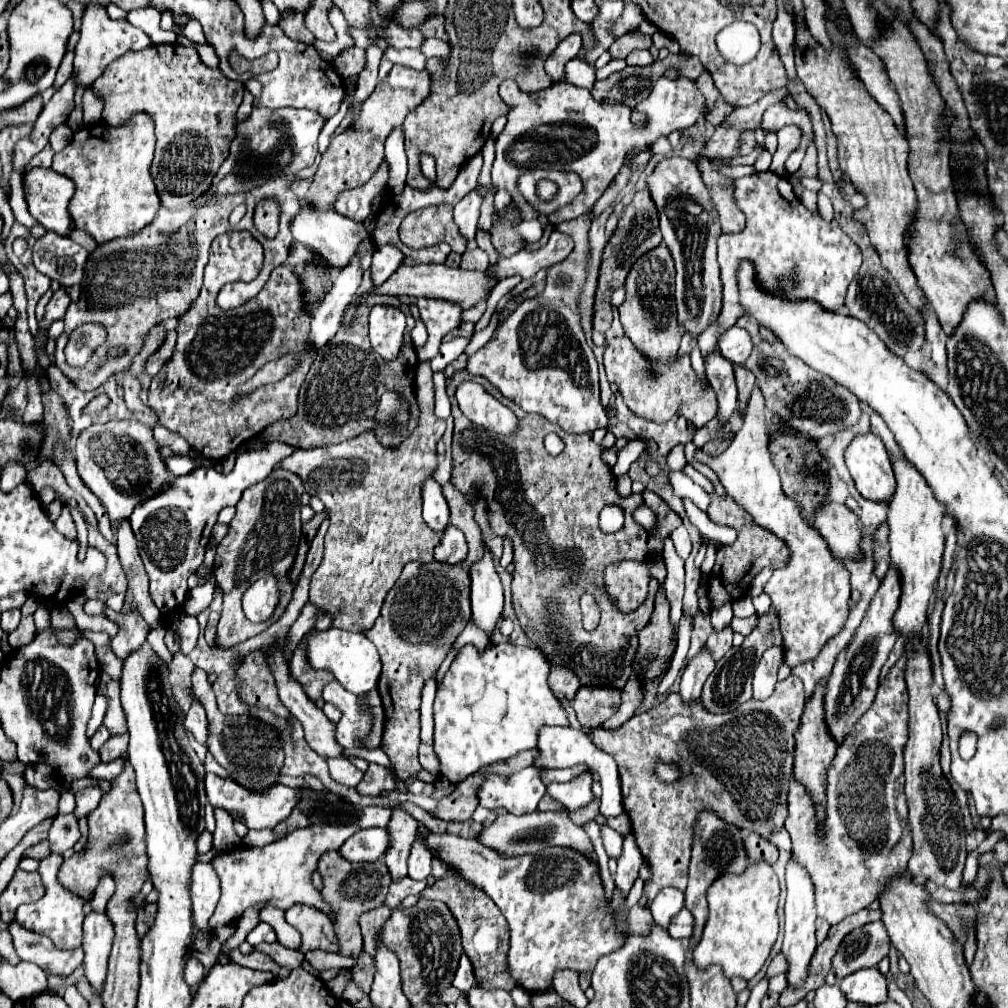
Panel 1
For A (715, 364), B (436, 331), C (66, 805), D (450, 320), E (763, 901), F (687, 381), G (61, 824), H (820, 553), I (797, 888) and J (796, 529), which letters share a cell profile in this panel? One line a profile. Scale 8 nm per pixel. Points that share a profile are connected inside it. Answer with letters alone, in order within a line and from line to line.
A
B D
C
E
F
G
H J
I

